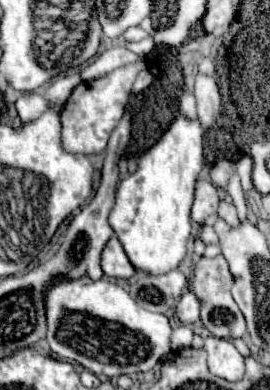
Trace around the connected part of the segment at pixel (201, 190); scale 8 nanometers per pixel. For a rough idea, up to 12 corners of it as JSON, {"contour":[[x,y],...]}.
{"contour":[[198,181],[192,221],[204,223],[218,211],[218,189]]}

